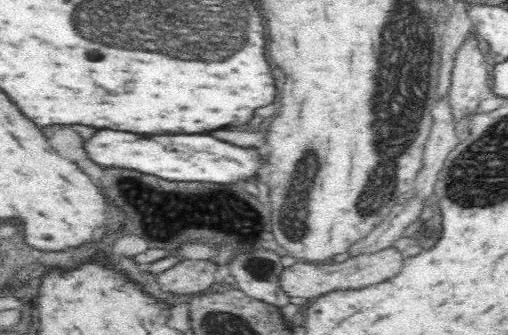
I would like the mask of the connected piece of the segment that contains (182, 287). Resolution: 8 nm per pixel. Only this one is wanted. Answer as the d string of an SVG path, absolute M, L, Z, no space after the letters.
M186 245L184 257L176 257L176 265L158 273L156 281L162 291L186 295L207 290L214 282L217 271L214 262L208 263L208 246Z

